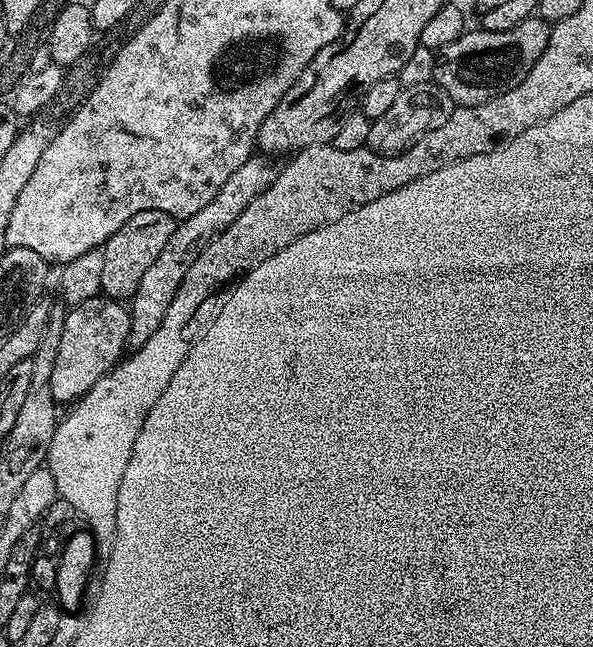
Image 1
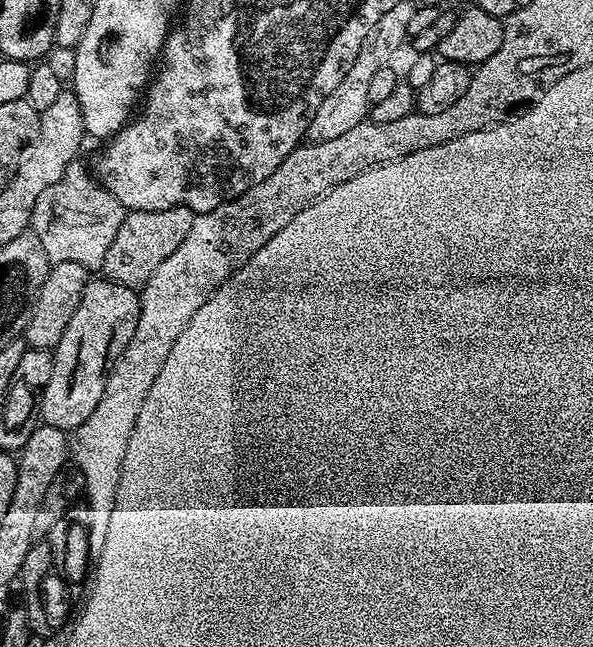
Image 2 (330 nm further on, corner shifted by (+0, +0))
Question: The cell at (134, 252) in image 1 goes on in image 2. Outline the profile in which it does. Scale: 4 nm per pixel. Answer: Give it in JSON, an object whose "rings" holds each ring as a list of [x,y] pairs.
{"rings":[[[186,206],[128,212],[122,226],[118,226],[118,234],[114,234],[114,242],[110,242],[110,250],[106,250],[103,275],[127,288],[143,289],[150,274],[154,274],[154,270],[158,270],[158,266],[186,242],[186,234],[190,234],[190,226],[194,226],[196,217],[197,213]]]}

